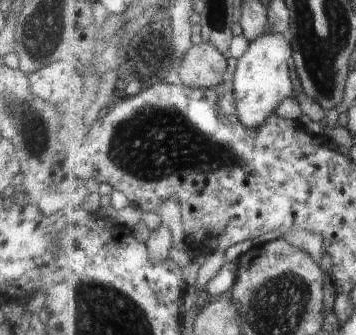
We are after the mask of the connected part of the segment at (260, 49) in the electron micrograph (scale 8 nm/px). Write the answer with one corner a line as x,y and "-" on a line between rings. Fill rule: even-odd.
271,32
249,45
246,53
239,58
238,69
233,75
234,89
238,114
243,124
250,129
260,129
287,99
297,96
289,64
294,58
294,49
283,34

